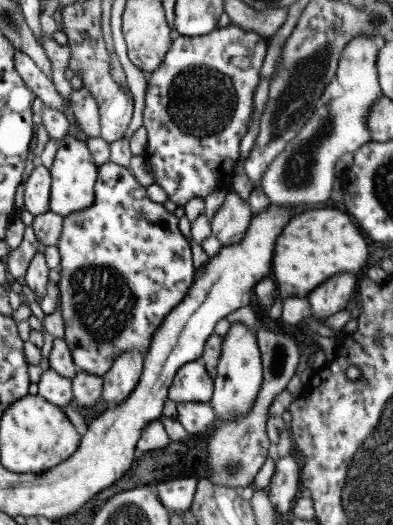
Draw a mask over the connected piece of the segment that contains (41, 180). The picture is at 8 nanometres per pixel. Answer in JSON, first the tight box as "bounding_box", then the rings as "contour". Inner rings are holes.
{"bounding_box":[22,164,50,216],"contour":[[[36,164],[22,185],[24,186],[22,208],[33,216],[47,212],[50,191],[49,169],[41,164]]]}

